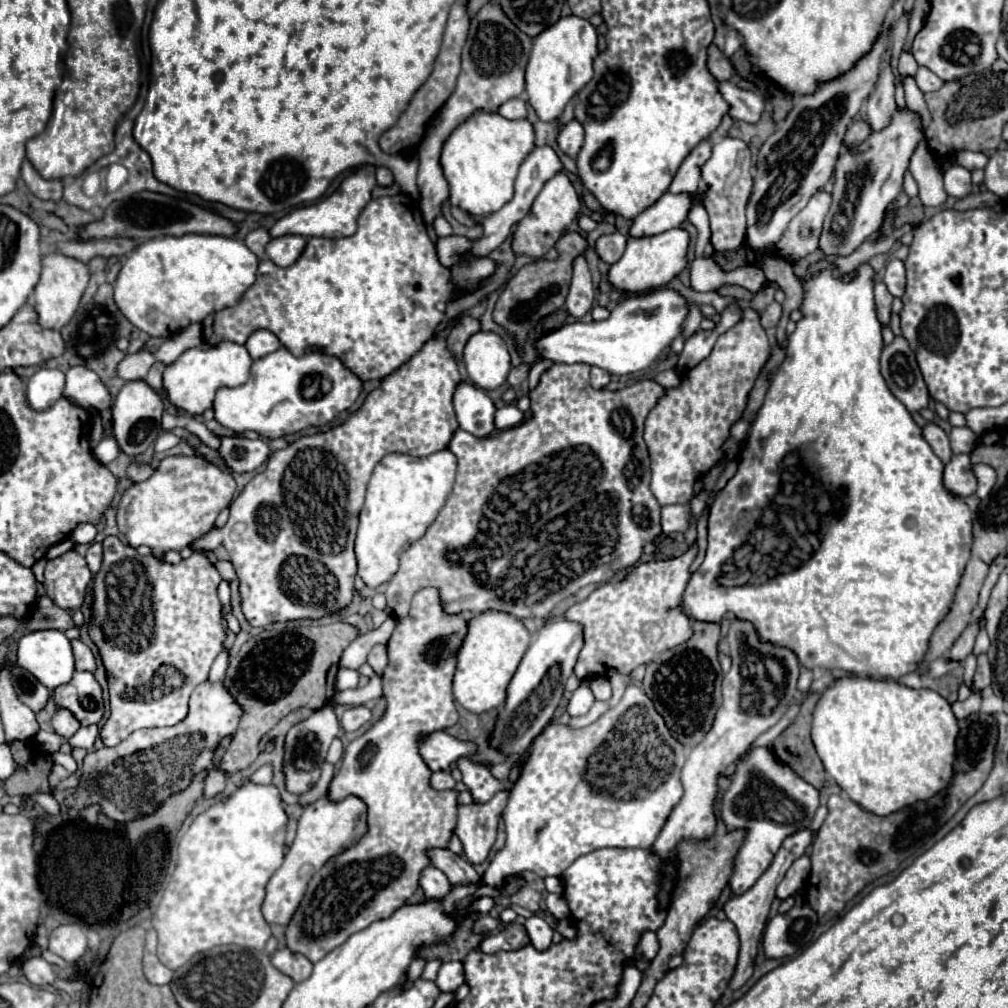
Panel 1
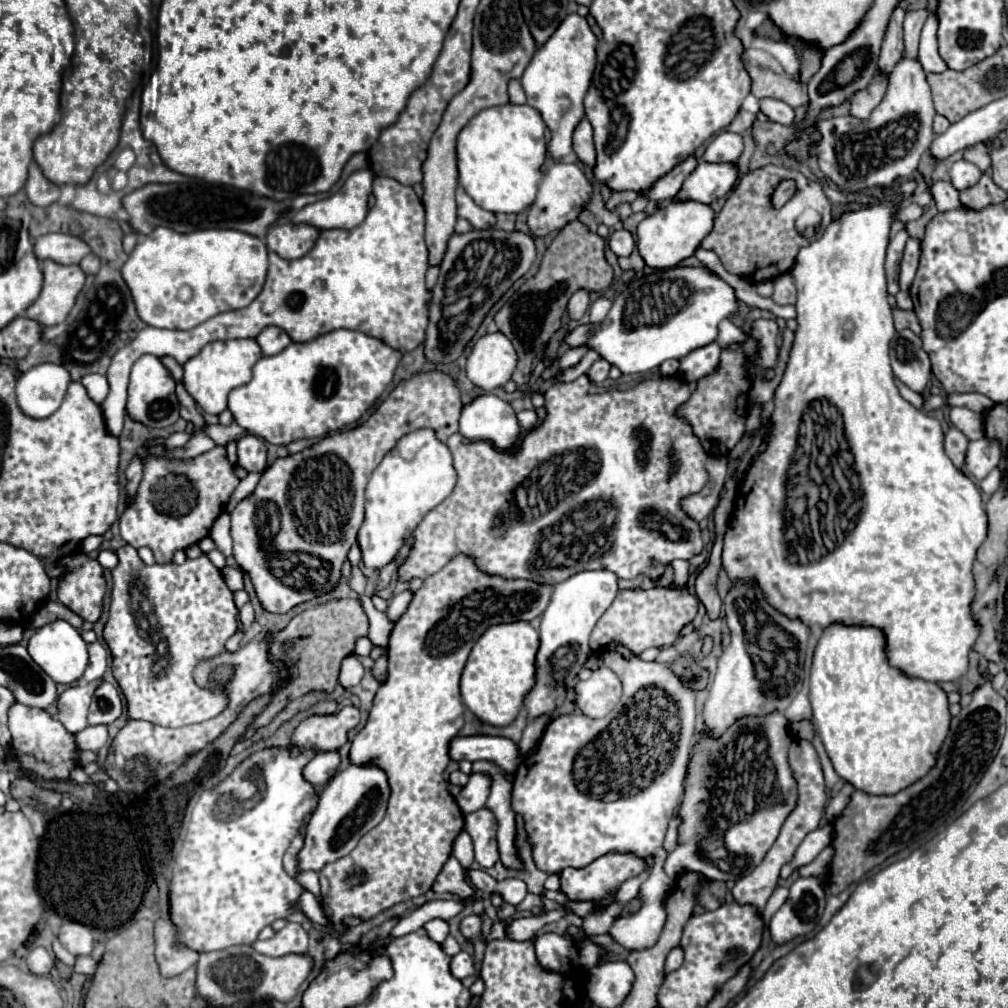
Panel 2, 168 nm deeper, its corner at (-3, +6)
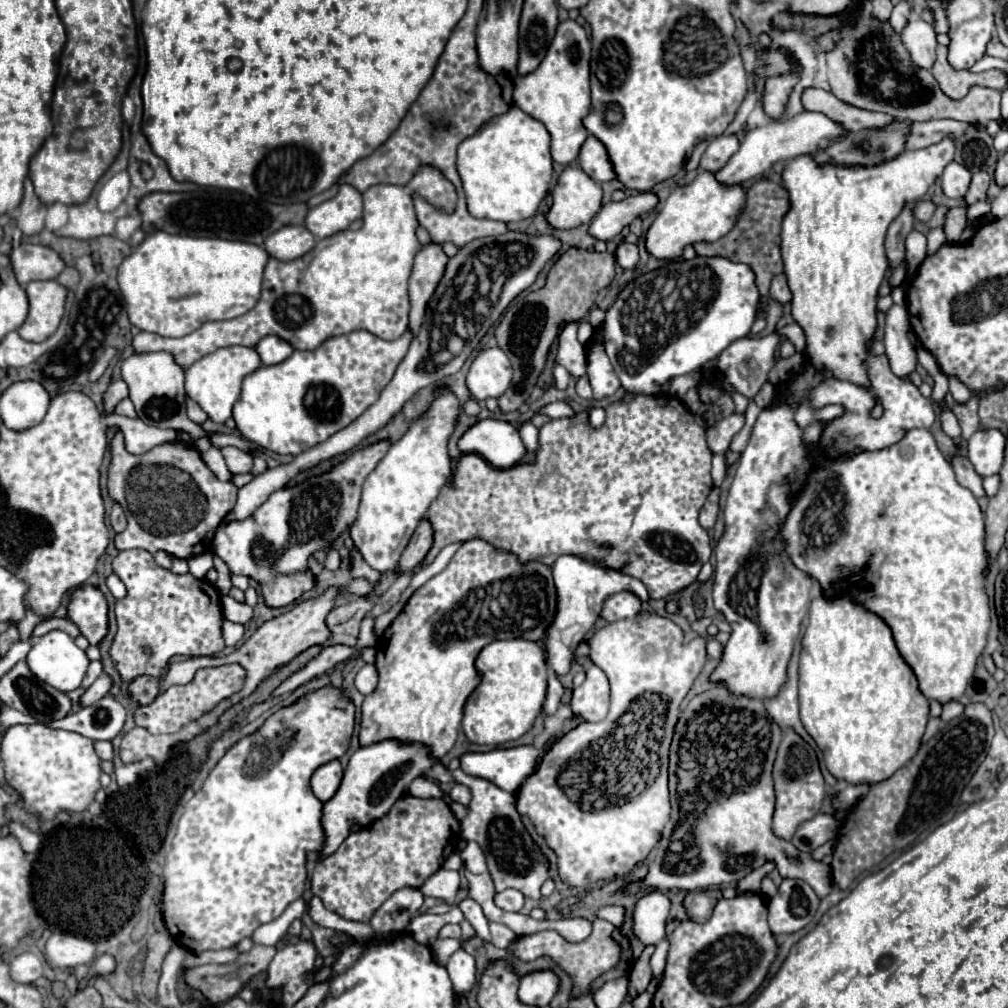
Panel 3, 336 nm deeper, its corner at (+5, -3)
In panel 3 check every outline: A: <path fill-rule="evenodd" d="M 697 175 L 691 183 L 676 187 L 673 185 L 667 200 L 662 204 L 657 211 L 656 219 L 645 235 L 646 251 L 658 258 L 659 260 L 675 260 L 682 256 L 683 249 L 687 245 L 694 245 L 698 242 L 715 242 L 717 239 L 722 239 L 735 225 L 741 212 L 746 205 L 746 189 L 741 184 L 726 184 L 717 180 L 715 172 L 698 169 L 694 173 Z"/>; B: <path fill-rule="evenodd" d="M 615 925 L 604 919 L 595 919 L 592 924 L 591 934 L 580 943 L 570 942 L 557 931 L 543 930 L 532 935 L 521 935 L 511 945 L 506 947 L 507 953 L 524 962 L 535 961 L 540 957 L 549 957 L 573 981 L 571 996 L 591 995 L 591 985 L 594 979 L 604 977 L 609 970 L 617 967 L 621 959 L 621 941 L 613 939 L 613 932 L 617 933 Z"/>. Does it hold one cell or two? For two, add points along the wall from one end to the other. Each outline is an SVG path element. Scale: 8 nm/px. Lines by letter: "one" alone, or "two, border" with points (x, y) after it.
A: one
B: one

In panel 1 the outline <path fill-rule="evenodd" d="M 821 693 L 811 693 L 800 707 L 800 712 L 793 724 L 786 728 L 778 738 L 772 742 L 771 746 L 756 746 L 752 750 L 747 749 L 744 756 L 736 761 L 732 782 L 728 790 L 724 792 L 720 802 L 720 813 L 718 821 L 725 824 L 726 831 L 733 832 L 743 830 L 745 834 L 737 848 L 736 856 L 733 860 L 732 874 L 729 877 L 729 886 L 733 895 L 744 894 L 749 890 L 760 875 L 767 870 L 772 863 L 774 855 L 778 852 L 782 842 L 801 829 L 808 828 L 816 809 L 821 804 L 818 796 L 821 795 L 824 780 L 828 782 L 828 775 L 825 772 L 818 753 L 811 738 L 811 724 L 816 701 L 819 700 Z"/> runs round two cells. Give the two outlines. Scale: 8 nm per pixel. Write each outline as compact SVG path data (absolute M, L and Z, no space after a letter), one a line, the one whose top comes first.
M821 693L809 694L793 724L786 728L770 747L781 762L822 792L824 780L828 782L828 775L811 738L813 712L820 695Z
M756 746L752 750L747 749L743 755L733 768L732 782L722 796L718 816L726 831L745 831L729 877L733 895L744 894L755 884L772 863L785 838L808 828L821 804L821 800L818 801L821 792L781 762L771 747Z

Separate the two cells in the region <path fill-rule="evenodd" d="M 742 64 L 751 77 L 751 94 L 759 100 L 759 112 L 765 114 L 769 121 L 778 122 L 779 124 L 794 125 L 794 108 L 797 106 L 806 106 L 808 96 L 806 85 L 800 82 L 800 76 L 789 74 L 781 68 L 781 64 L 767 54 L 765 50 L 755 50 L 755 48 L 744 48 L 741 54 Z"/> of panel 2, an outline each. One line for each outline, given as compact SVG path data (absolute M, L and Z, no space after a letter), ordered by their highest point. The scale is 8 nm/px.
M744 48L741 60L751 77L750 92L753 96L758 99L776 98L791 108L808 104L806 85L799 81L800 76L785 72L781 64L765 50Z
M768 97L760 98L758 101L758 111L761 114L765 114L769 121L792 126L796 123L793 112L794 108L791 108L786 102Z

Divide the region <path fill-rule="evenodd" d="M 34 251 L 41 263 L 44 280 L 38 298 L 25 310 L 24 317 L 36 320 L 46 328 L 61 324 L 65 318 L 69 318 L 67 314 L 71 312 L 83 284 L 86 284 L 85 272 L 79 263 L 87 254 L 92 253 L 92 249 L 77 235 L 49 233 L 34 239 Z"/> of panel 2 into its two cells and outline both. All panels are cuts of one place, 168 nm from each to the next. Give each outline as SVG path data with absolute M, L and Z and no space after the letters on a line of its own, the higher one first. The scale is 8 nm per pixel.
M49 233L34 239L34 251L39 261L54 261L63 265L81 262L92 249L77 235Z
M40 261L43 284L38 298L24 312L24 317L49 327L61 324L71 312L77 294L85 283L85 272L77 264L63 265L54 261Z

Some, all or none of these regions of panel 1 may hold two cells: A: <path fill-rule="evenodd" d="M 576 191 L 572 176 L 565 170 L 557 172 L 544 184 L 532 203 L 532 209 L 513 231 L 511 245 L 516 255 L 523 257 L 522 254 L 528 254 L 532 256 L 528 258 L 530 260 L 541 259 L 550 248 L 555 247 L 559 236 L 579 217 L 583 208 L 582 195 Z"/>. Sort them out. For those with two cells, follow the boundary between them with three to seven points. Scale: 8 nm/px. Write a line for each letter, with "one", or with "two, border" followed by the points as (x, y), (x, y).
A: one

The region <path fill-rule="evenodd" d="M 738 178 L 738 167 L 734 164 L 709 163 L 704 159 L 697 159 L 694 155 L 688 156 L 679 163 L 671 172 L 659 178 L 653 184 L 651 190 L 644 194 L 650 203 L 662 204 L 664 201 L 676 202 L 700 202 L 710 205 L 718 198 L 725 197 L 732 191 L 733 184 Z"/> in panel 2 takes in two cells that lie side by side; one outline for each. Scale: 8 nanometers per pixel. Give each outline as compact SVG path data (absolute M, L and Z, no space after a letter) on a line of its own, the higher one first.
M694 155L688 156L683 162L679 163L671 172L659 178L655 184L653 184L651 190L644 194L648 198L650 203L657 202L655 205L662 204L664 201L670 201L677 191L680 190L683 185L683 181L695 171L700 159L695 158Z
M700 159L695 171L689 175L671 202L700 202L710 205L732 191L738 178L738 167L734 164L709 163Z

